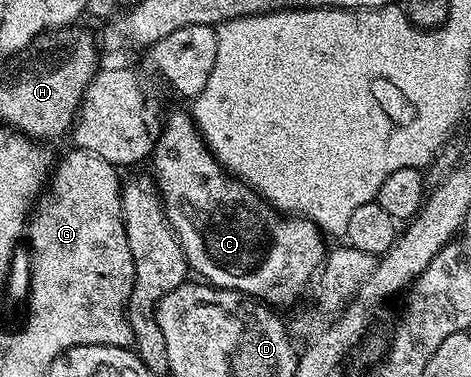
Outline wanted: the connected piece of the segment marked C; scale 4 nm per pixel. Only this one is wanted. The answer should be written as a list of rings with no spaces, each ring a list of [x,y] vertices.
[[[187,112],[172,113],[168,117],[168,122],[164,125],[164,130],[159,130],[158,136],[155,138],[152,146],[152,155],[150,158],[151,176],[154,178],[156,188],[160,194],[160,199],[164,203],[164,209],[168,212],[168,222],[172,224],[172,229],[176,233],[176,238],[180,240],[182,251],[188,260],[189,270],[193,274],[196,273],[197,278],[203,279],[209,285],[215,285],[218,289],[233,289],[239,293],[244,293],[247,297],[251,297],[261,303],[267,303],[272,307],[281,307],[280,305],[292,305],[304,293],[304,288],[313,284],[314,278],[320,271],[326,256],[326,248],[324,249],[324,241],[326,242],[325,234],[320,232],[318,226],[314,222],[308,220],[307,217],[299,215],[285,215],[279,209],[272,208],[255,189],[250,188],[244,181],[239,181],[238,178],[233,177],[227,169],[223,169],[219,163],[216,162],[216,157],[204,141],[204,136],[196,127],[195,121]]]

